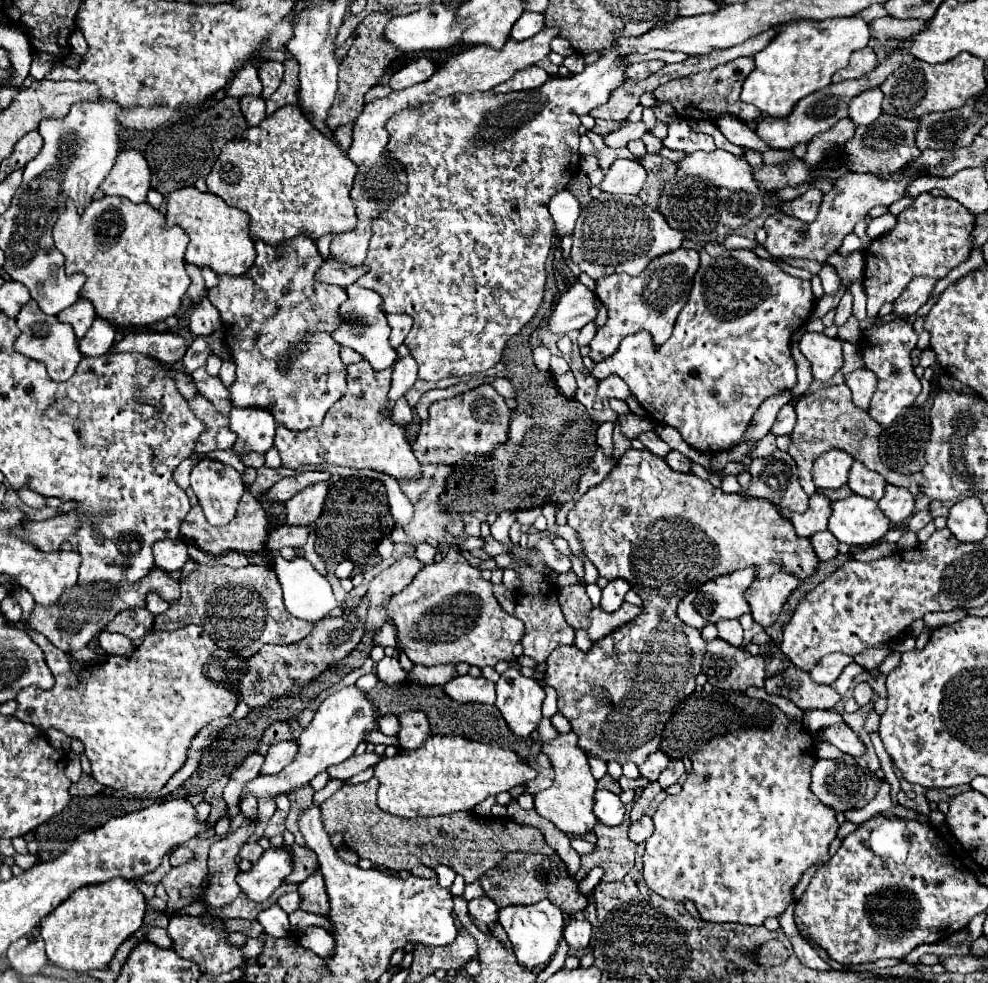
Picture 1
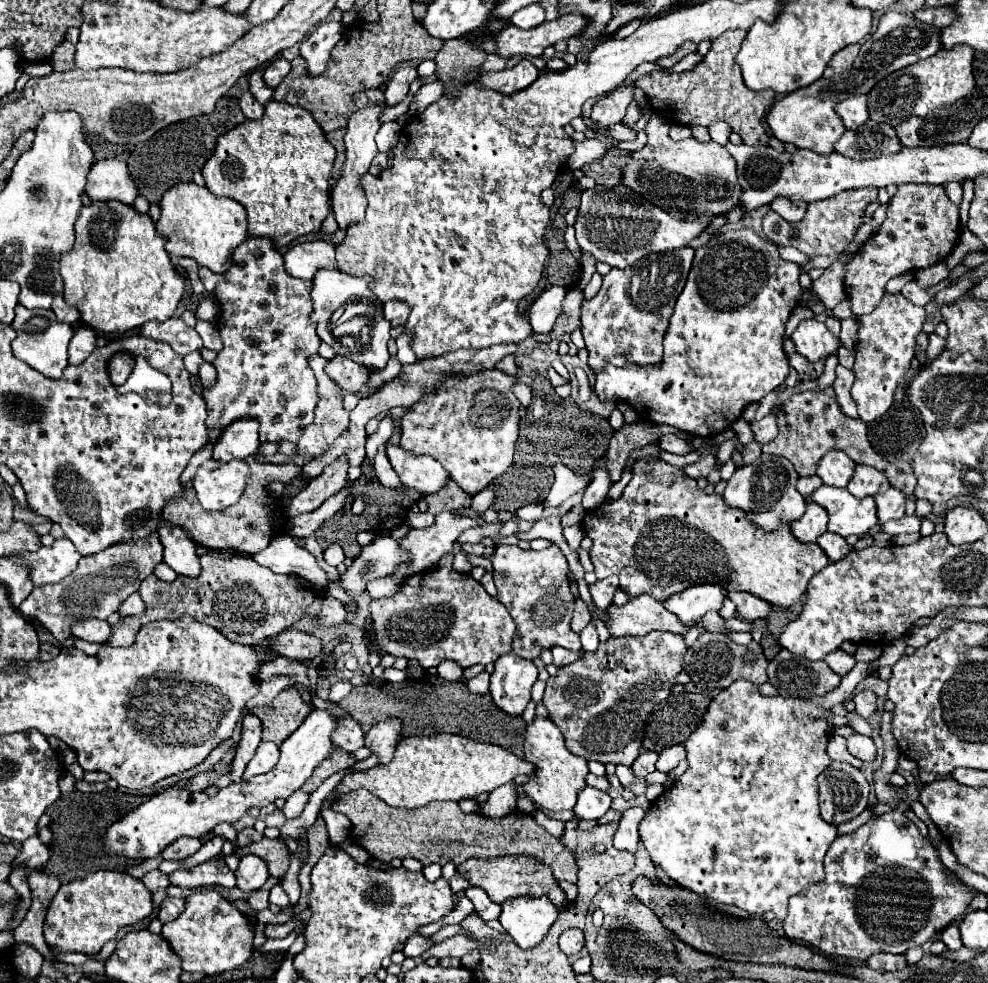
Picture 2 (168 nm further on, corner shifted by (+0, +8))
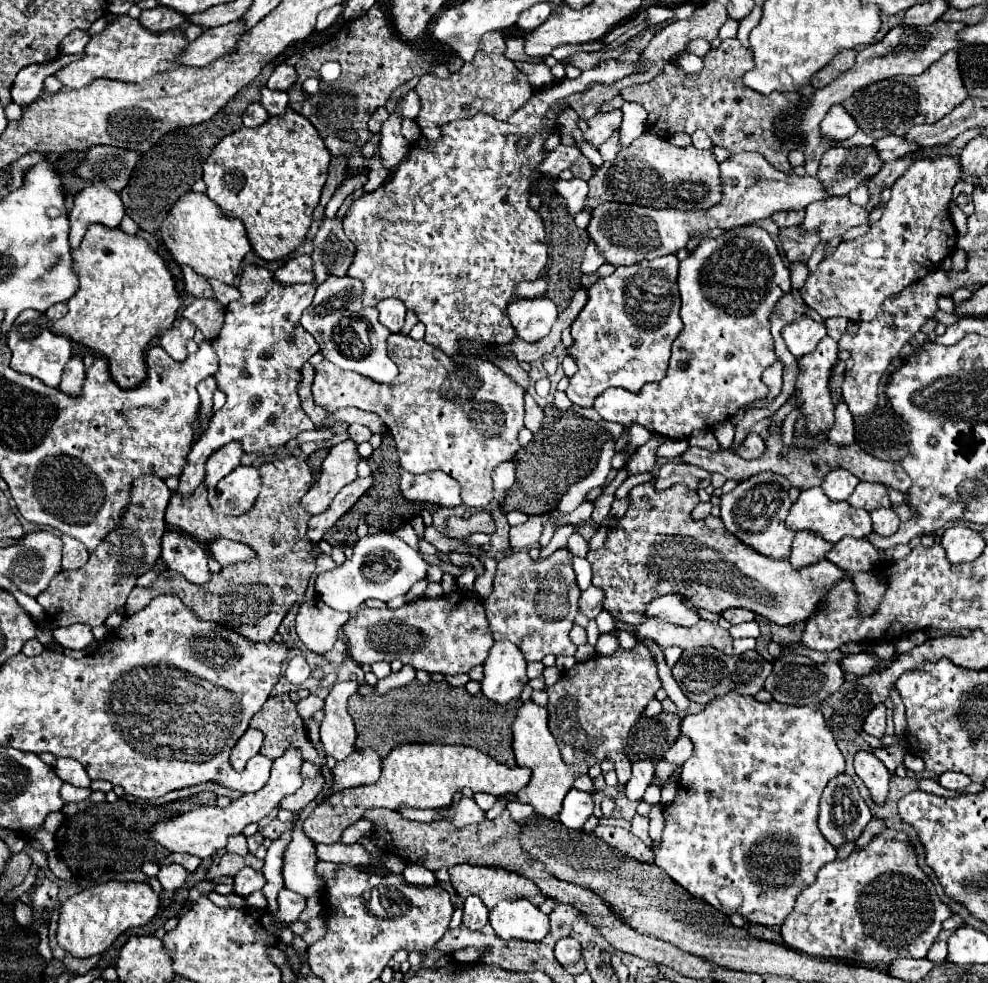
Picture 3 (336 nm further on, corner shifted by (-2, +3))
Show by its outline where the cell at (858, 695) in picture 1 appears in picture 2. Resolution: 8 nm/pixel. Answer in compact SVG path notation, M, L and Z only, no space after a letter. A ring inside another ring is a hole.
M859 690L859 692L855 692L855 696L853 696L853 702L855 702L855 712L859 714L859 716L863 716L865 720L875 712L875 708L877 708L877 696L871 692L871 690Z

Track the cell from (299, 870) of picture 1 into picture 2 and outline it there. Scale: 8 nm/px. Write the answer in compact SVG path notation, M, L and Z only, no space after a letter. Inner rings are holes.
M263 838L247 848L237 848L237 854L239 856L245 856L245 854L255 854L255 856L261 856L267 866L269 866L269 874L273 878L283 878L285 872L289 870L289 860L291 860L291 852L287 848L287 844L277 838L277 840L271 840L271 838Z

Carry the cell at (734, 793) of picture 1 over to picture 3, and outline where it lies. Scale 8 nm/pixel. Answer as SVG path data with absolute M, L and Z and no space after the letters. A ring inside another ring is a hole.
M731 691L711 701L701 713L685 715L681 733L691 737L695 749L693 757L683 763L675 801L663 811L665 829L661 845L653 849L655 865L721 913L739 913L765 927L781 925L793 911L797 895L837 855L817 829L817 815L823 789L831 777L845 773L845 759L823 715L817 707L759 703Z

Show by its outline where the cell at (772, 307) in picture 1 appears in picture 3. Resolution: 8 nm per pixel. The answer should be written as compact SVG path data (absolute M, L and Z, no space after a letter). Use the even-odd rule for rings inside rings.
M743 225L715 239L703 237L697 249L679 261L677 285L681 293L681 319L685 329L673 343L667 377L659 383L647 383L641 393L611 387L595 399L593 407L605 421L621 423L623 427L637 423L649 433L669 439L683 439L697 429L711 429L715 423L731 419L747 401L763 399L767 395L761 375L777 359L769 331L769 315L779 297L791 291L791 279L789 269L783 265L769 233L757 225Z

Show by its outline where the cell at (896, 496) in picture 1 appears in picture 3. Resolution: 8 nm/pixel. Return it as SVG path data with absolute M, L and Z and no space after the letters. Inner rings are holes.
M875 509L871 513L873 519L873 531L881 537L891 537L893 533L897 533L899 527L899 517L891 511L891 509Z

